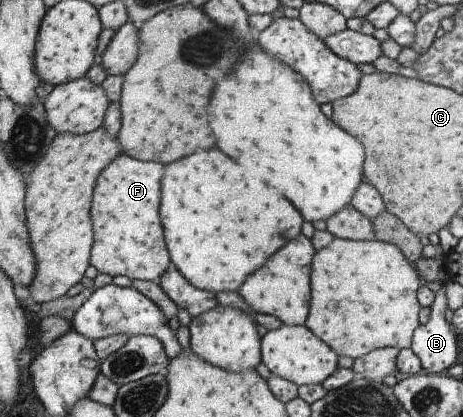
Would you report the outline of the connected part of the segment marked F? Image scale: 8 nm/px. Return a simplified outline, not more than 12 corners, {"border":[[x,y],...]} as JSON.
{"border":[[119,154],[96,183],[91,265],[158,282],[163,165]]}

